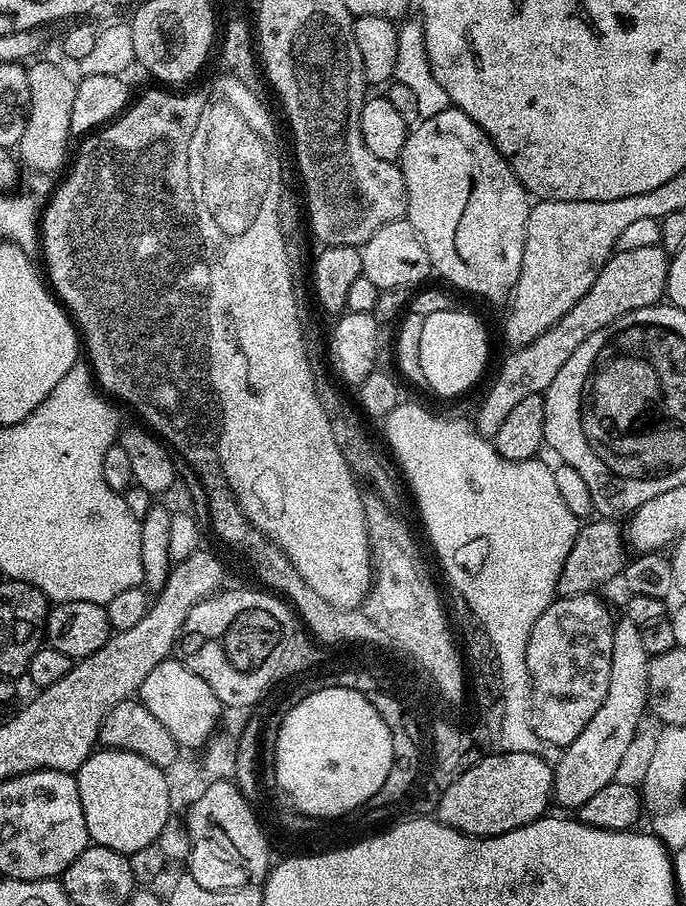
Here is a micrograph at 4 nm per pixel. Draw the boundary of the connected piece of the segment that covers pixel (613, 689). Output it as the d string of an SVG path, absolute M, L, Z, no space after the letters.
M626 618L617 619L614 623L614 646L610 650L610 690L606 690L606 698L602 706L590 722L586 722L586 730L574 738L564 748L559 762L554 766L552 774L552 794L555 803L564 808L579 810L582 802L587 802L593 794L598 794L602 786L613 783L636 740L636 731L644 720L644 712L649 711L648 691L650 690L650 657L646 646L642 643L640 625Z

